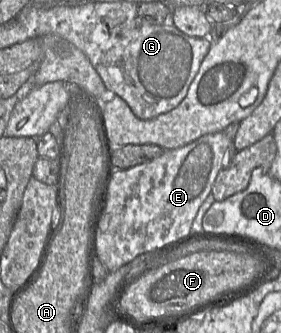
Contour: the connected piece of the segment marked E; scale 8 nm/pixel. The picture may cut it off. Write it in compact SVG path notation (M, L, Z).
M221 131L221 132L215 132L215 133L203 135L200 138L196 139L195 141L182 147L164 150L160 156L148 162L136 165L128 169L115 170L108 187L108 197L107 197L106 206L100 219L98 220L97 230L95 232L96 256L98 256L101 262L107 268L107 270L109 272L116 271L122 266L129 264L135 258L137 258L142 254L154 252L154 251L160 251L162 249L170 249L172 245L173 246L181 245L187 243L192 238L194 238L193 233L191 231L192 231L192 224L197 215L197 212L201 204L211 193L212 186L215 182L217 175L222 169L228 166L231 157L235 154L236 151L237 150L234 147L233 140L230 139L225 134L224 131Z

